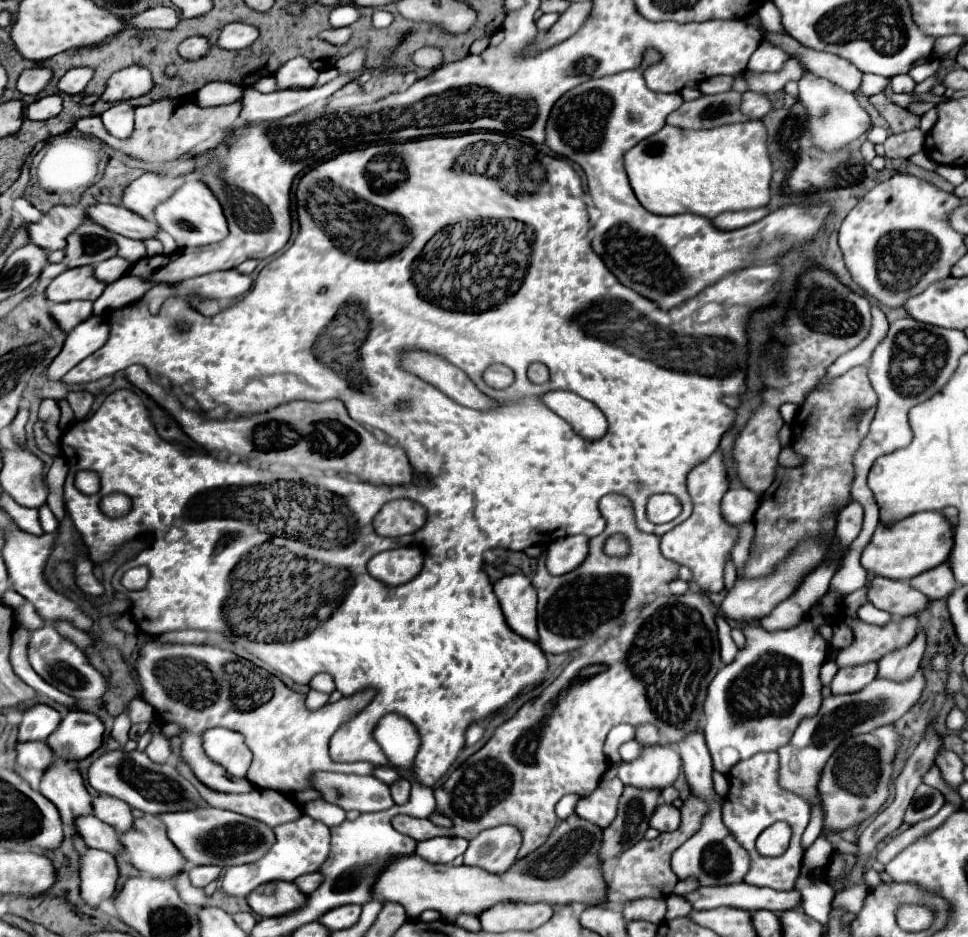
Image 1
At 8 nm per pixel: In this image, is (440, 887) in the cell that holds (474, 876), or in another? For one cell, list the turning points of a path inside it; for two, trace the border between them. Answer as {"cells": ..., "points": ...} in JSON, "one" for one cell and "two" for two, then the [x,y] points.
{"cells":"one","points":[[457,882]]}

